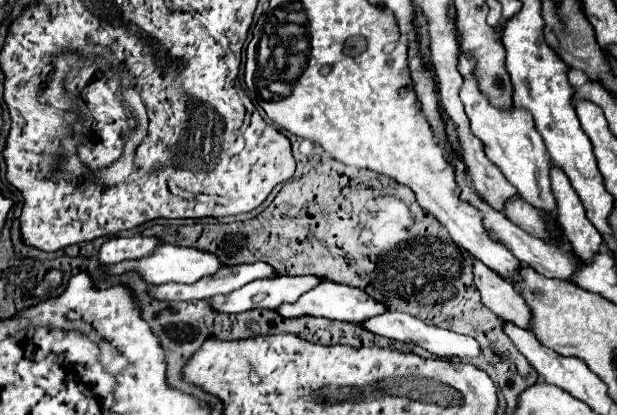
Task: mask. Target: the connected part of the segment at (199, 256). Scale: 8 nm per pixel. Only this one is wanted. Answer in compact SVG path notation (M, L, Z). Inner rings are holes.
M164 244L160 246L152 256L148 258L140 258L140 260L128 260L128 262L120 262L114 266L106 266L106 270L110 274L122 274L122 272L140 272L142 278L150 284L166 284L166 282L196 282L198 278L216 274L216 270L226 268L226 264L222 264L216 254L208 252L208 250L198 250L198 248L182 248L182 246L172 246L172 244Z

